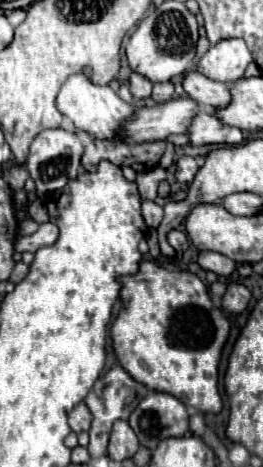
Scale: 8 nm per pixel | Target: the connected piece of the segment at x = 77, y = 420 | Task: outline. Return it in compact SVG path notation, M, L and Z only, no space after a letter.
M79 402L71 410L71 414L69 414L69 426L77 434L83 432L83 430L89 430L89 426L91 426L91 412L89 412L89 408L87 408L85 402Z

